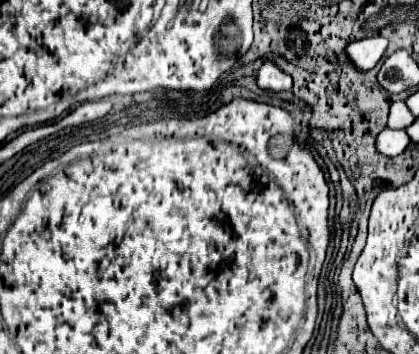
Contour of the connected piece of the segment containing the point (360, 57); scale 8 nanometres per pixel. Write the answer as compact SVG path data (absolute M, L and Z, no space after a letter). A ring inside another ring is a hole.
M368 37L368 39L348 43L344 53L346 53L346 59L358 71L368 71L380 61L386 47L388 47L388 41L384 37Z

